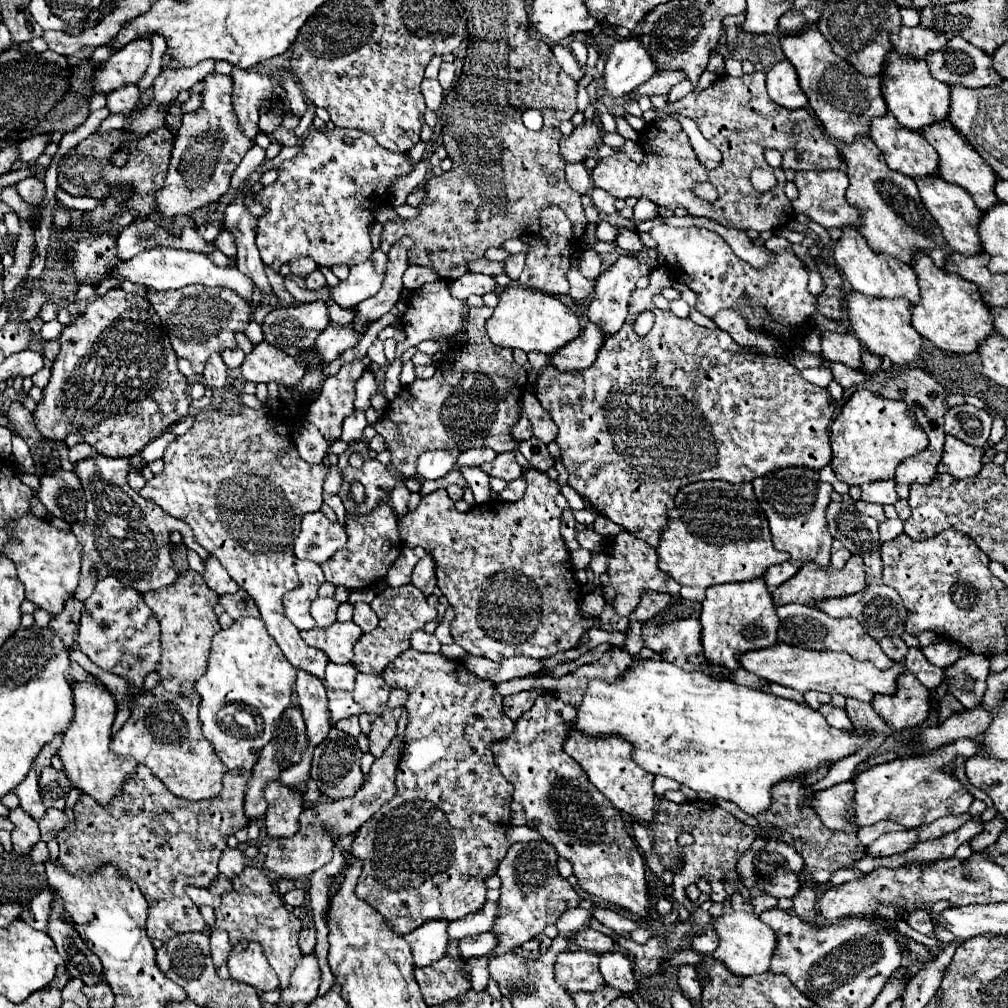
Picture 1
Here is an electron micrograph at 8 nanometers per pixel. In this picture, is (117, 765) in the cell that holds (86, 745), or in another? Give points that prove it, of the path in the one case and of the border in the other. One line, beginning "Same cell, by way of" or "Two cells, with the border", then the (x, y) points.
Same cell, by way of (112, 764)

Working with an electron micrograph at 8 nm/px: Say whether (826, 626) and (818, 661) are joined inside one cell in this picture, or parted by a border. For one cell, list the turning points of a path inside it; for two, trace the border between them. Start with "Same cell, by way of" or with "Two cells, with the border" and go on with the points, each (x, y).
Two cells, with the border (778, 641), (790, 644), (791, 646), (806, 648), (807, 650), (847, 653), (855, 660), (872, 662), (877, 668), (884, 671), (891, 668), (892, 663)

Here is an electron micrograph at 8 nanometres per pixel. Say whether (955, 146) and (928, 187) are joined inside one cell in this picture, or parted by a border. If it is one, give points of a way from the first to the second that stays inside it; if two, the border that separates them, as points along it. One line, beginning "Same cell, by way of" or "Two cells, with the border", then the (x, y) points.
Two cells, with the border (938, 175), (945, 182), (964, 188), (971, 195), (975, 206), (982, 213)

